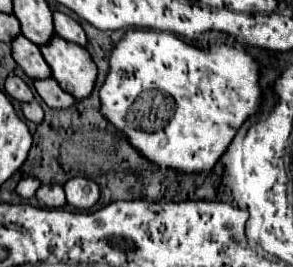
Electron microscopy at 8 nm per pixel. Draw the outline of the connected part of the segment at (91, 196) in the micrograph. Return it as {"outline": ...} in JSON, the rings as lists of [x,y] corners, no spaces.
{"outline":[[[77,177],[77,179],[69,179],[65,183],[65,195],[67,195],[69,205],[73,205],[77,209],[91,209],[99,201],[101,191],[95,181]]]}

